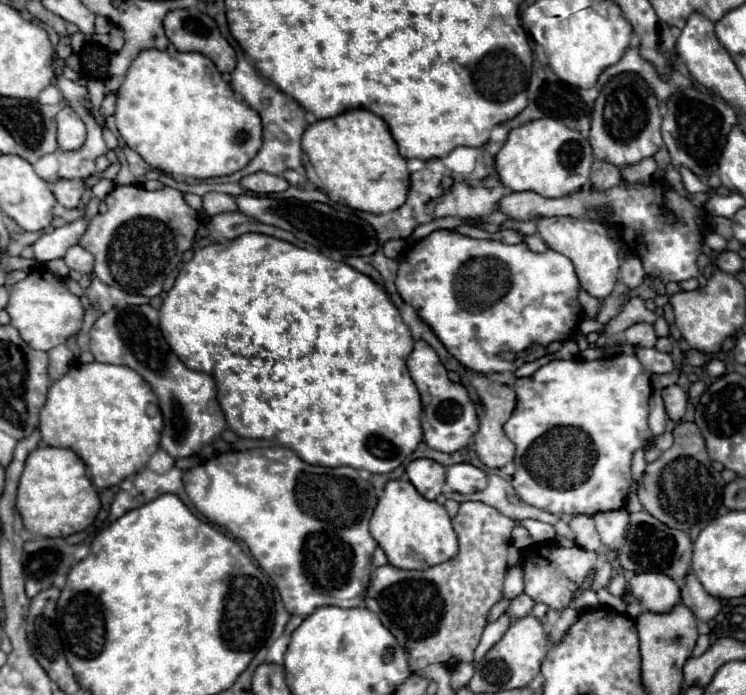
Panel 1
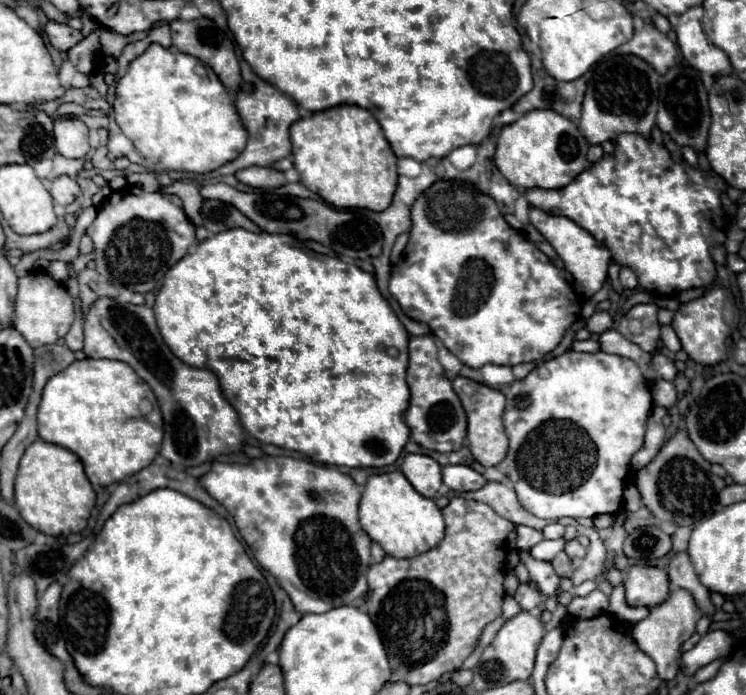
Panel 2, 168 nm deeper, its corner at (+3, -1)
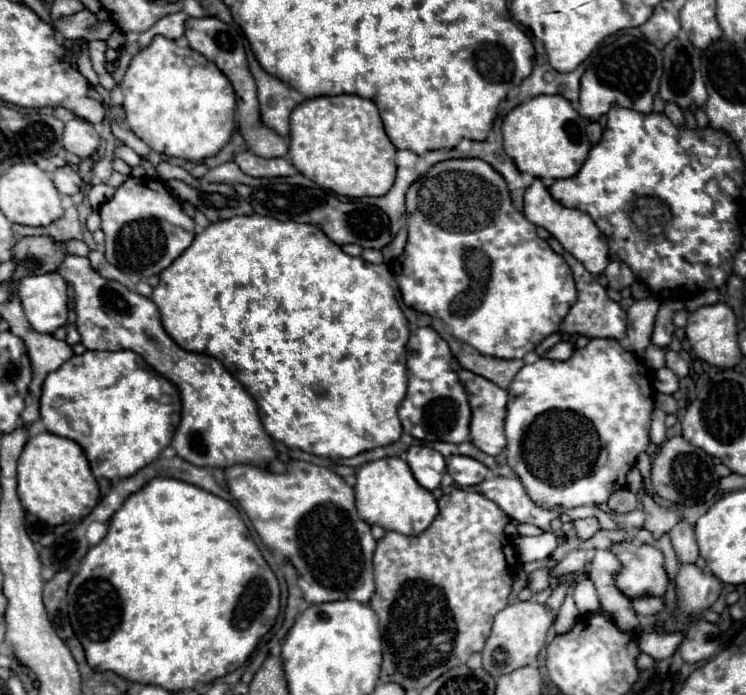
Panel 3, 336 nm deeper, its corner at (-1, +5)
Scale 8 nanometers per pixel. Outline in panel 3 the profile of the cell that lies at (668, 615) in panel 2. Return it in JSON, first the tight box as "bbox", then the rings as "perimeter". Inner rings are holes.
{"bbox":[676,564,722,616],"perimeter":[[[680,564],[676,586],[680,610],[688,616],[698,616],[706,608],[710,608],[722,592],[722,582],[696,564]]]}

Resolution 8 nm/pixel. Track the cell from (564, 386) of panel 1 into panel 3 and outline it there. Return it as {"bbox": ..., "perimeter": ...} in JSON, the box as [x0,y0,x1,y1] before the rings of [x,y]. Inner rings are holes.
{"bbox":[506,338,654,508],"perimeter":[[[594,338],[586,344],[586,348],[576,350],[572,354],[570,360],[558,362],[558,360],[548,360],[548,358],[540,358],[534,364],[526,364],[512,380],[512,384],[508,386],[508,394],[510,398],[510,420],[506,418],[506,438],[508,440],[508,450],[506,450],[506,458],[508,464],[514,472],[518,472],[518,478],[522,480],[524,488],[528,490],[530,498],[544,506],[544,508],[574,508],[574,506],[584,506],[584,504],[602,504],[608,500],[608,496],[626,486],[626,474],[628,470],[636,464],[636,458],[640,452],[646,450],[646,446],[650,444],[650,414],[654,408],[654,388],[650,384],[650,374],[648,368],[642,360],[638,360],[632,352],[624,350],[620,342],[616,340],[608,340],[608,338]]]}

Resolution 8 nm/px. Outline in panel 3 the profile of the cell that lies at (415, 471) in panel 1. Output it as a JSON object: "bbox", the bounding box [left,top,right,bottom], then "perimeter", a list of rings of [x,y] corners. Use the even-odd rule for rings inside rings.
{"bbox":[406,446,446,490],"perimeter":[[[412,446],[406,452],[406,462],[414,474],[414,478],[426,488],[434,490],[440,486],[440,480],[446,472],[446,460],[440,452],[428,446]]]}

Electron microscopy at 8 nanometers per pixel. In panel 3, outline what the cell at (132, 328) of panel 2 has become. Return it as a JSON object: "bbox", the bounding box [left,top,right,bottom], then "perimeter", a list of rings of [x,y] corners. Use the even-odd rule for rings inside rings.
{"bbox":[58,256,278,468],"perimeter":[[[66,256],[62,266],[58,268],[58,274],[74,288],[76,298],[76,328],[82,336],[82,344],[88,350],[132,350],[140,354],[154,370],[158,370],[164,378],[174,382],[180,388],[182,396],[182,420],[176,428],[176,434],[172,438],[172,448],[178,452],[180,458],[194,466],[210,466],[210,468],[228,468],[228,464],[256,464],[256,468],[268,468],[272,460],[276,460],[278,452],[274,448],[274,440],[264,432],[258,404],[252,400],[252,396],[246,392],[242,384],[216,360],[208,354],[188,352],[182,350],[162,328],[160,312],[156,304],[150,298],[144,298],[132,290],[128,290],[124,284],[102,278],[88,262],[88,258],[80,256]]]}

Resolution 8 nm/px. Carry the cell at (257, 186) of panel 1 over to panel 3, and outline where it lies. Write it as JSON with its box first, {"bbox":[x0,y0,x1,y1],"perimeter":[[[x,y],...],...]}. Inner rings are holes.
{"bbox":[234,150,296,178],"perimeter":[[[248,150],[236,152],[234,162],[248,176],[256,178],[276,178],[276,176],[294,176],[296,168],[286,158],[260,158]]]}

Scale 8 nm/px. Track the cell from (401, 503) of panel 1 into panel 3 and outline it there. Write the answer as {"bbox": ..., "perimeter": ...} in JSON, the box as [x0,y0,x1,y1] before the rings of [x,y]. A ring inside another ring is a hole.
{"bbox":[356,456,438,536],"perimeter":[[[398,456],[380,458],[374,462],[366,462],[356,470],[356,510],[362,520],[368,524],[378,524],[384,530],[394,530],[406,536],[416,536],[424,532],[438,514],[438,504],[426,488],[422,488],[412,476],[406,460]]]}

